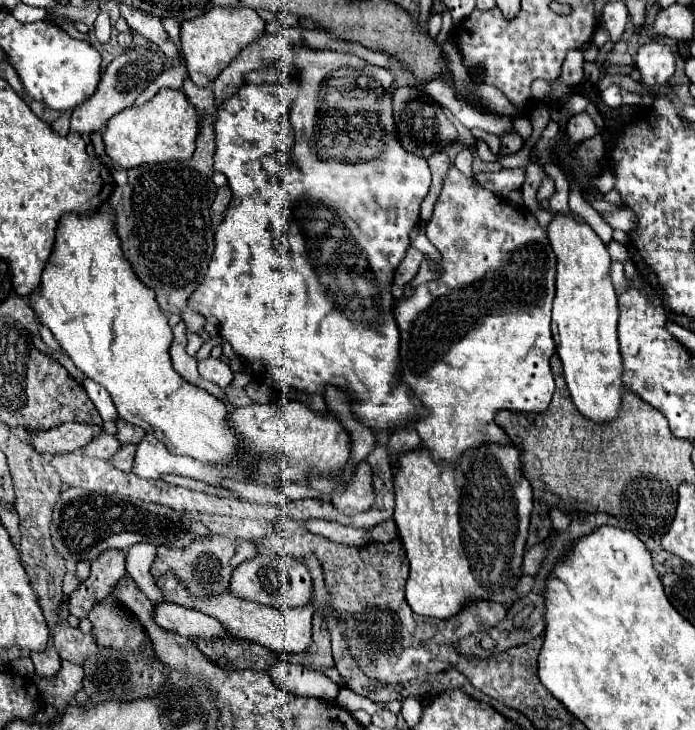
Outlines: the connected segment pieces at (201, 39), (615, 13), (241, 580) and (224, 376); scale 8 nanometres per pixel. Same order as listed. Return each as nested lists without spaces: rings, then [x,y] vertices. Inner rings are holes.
[[[216,7],[206,11],[204,15],[182,21],[180,23],[180,55],[188,69],[188,77],[198,87],[208,87],[220,71],[230,65],[230,61],[240,53],[240,49],[252,41],[256,41],[264,33],[264,21],[260,15],[250,7]]]
[[[624,1],[606,3],[604,11],[602,11],[602,23],[608,29],[612,43],[616,45],[622,39],[622,33],[624,33],[626,23],[628,23],[628,11],[626,11]]]
[[[260,553],[252,561],[246,561],[234,569],[230,591],[234,597],[256,601],[260,605],[268,605],[276,609],[294,609],[294,607],[304,607],[312,601],[314,581],[302,561],[288,555]]]
[[[208,357],[208,359],[198,361],[198,371],[200,371],[200,375],[204,379],[220,385],[222,389],[228,387],[232,383],[232,379],[234,379],[230,367],[222,359],[216,359],[216,357]]]

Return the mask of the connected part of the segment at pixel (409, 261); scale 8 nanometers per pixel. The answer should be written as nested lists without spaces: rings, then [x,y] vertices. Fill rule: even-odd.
[[[408,247],[406,257],[402,259],[402,263],[398,265],[398,269],[396,269],[396,273],[394,273],[394,285],[398,285],[398,287],[408,285],[408,283],[416,277],[422,261],[426,261],[426,255],[422,255],[422,253],[416,251],[414,247]]]

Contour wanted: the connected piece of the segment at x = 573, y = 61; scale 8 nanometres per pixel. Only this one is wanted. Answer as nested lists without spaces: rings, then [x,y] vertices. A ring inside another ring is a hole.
[[[570,51],[566,55],[560,81],[566,85],[578,85],[580,81],[584,81],[584,55],[582,55],[582,51]]]

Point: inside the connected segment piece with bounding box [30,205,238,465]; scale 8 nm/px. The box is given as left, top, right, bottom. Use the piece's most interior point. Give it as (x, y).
(107, 321)

